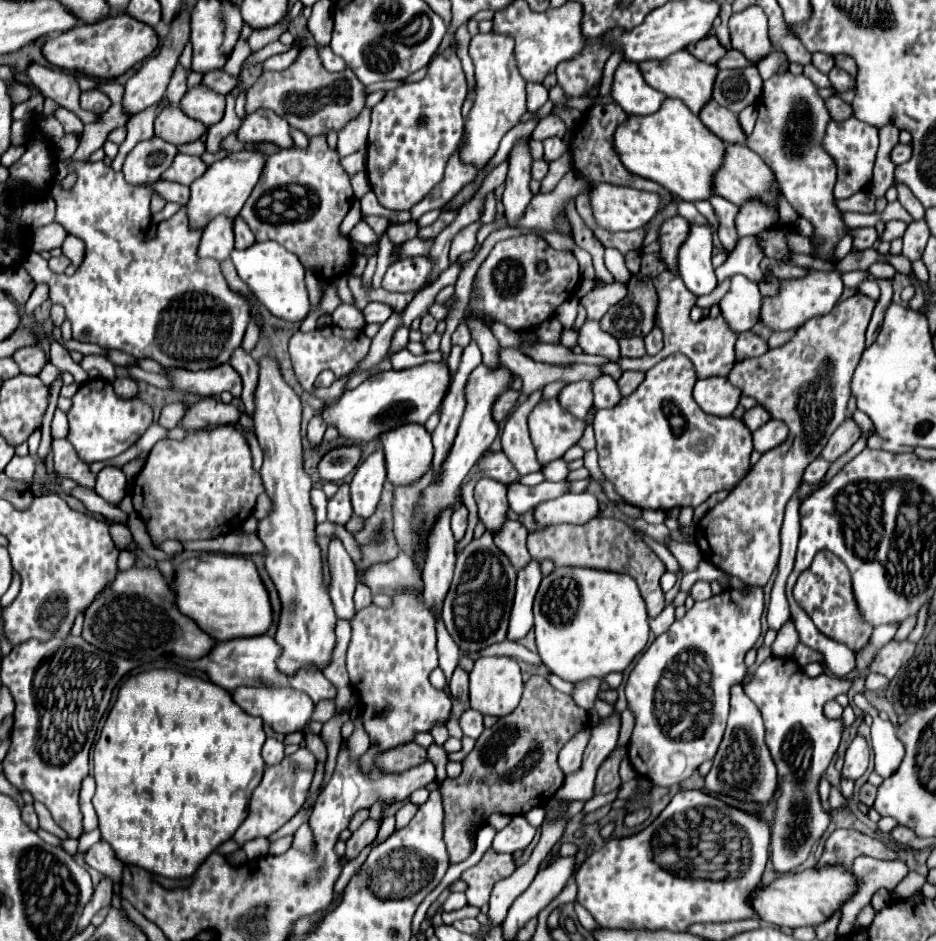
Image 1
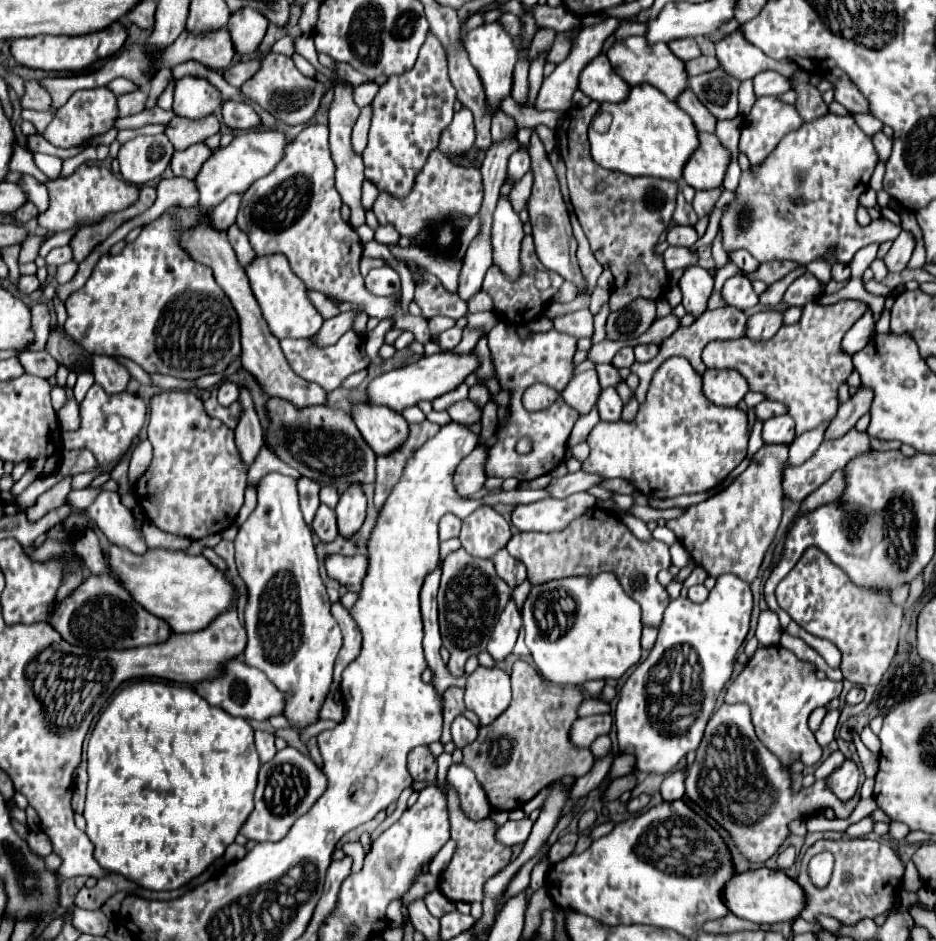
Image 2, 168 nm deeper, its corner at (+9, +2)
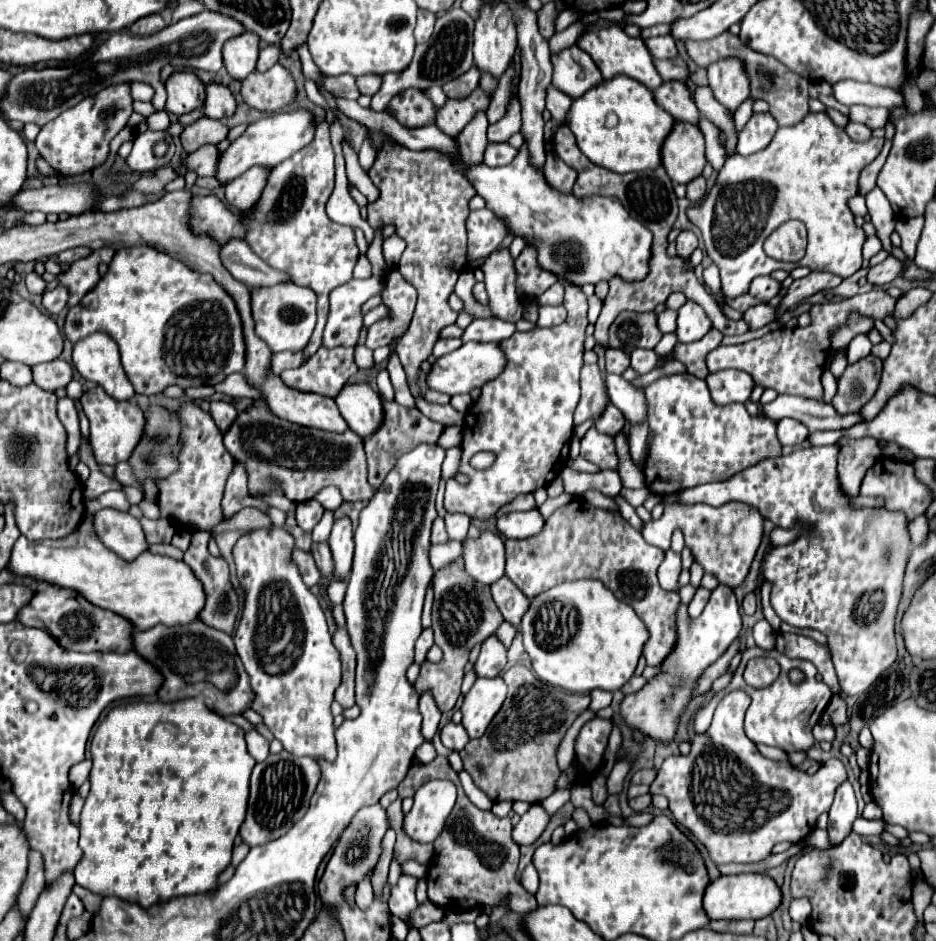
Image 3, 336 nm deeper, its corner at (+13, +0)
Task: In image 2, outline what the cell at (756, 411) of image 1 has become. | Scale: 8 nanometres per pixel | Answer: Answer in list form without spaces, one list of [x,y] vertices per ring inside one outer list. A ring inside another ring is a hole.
[[[763,400],[761,404],[755,406],[755,416],[757,420],[769,420],[773,416],[779,416],[779,414],[785,414],[785,406],[779,404],[779,402],[773,402],[773,400]]]

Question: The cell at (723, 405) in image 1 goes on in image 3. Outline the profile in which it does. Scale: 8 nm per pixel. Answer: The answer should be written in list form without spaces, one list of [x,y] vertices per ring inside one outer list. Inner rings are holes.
[[[719,370],[707,376],[707,386],[715,404],[747,402],[755,386],[753,376],[743,370]]]

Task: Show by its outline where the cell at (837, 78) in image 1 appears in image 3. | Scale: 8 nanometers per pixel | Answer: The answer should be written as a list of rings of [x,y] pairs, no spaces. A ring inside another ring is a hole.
[[[851,106],[851,116],[849,120],[861,122],[869,126],[871,130],[883,128],[889,120],[889,110],[887,108],[867,108],[867,106]]]

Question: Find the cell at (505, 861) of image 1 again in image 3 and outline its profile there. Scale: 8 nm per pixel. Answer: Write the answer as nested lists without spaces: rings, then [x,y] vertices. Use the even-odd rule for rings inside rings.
[[[437,756],[427,764],[413,764],[399,784],[401,798],[413,797],[427,780],[445,778],[457,786],[457,804],[451,810],[443,832],[433,842],[435,854],[427,870],[427,896],[433,904],[449,912],[463,912],[483,906],[505,904],[511,912],[523,914],[537,906],[535,896],[529,894],[517,880],[519,846],[511,840],[511,818],[495,818],[491,812],[479,810],[463,792],[457,772],[449,766],[445,756]]]

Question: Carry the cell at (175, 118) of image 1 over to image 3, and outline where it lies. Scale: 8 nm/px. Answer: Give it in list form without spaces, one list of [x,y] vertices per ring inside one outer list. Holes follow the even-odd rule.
[[[203,116],[201,120],[197,120],[195,124],[191,124],[183,130],[181,144],[187,152],[195,152],[197,148],[201,148],[205,144],[219,144],[221,140],[227,138],[227,132],[229,132],[229,128],[223,122]]]

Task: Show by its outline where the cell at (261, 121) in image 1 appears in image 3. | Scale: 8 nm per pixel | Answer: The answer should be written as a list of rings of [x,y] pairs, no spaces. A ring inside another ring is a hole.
[[[207,84],[205,86],[205,102],[203,102],[203,114],[215,120],[221,120],[223,116],[233,116],[235,112],[235,98],[223,84]]]

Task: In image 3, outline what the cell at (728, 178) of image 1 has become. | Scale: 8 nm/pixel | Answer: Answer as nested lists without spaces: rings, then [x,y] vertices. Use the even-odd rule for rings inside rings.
[[[675,122],[661,146],[663,168],[677,184],[687,184],[703,172],[705,140],[701,130],[689,122]]]

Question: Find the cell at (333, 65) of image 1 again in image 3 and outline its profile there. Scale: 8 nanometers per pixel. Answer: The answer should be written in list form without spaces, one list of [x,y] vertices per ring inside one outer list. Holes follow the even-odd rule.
[[[359,76],[357,78],[357,86],[361,94],[369,94],[369,96],[373,96],[381,88],[381,82],[383,82],[381,76]]]

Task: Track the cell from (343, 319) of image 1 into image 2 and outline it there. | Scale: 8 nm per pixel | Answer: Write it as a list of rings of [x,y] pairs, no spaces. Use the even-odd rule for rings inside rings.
[[[269,254],[269,256],[255,256],[251,264],[245,266],[245,274],[251,282],[251,290],[263,310],[263,318],[269,324],[269,330],[279,338],[309,338],[317,334],[323,326],[323,316],[319,310],[309,302],[307,288],[291,270],[287,258],[283,254]]]

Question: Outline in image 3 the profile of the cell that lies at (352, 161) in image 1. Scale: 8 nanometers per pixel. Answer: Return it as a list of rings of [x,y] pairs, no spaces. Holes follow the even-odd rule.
[[[453,6],[445,14],[441,14],[435,22],[435,32],[425,44],[417,44],[415,56],[411,64],[397,74],[383,76],[381,90],[371,100],[371,110],[385,110],[393,96],[405,92],[407,88],[427,90],[431,86],[443,86],[461,74],[465,74],[473,66],[473,20],[459,6]]]

